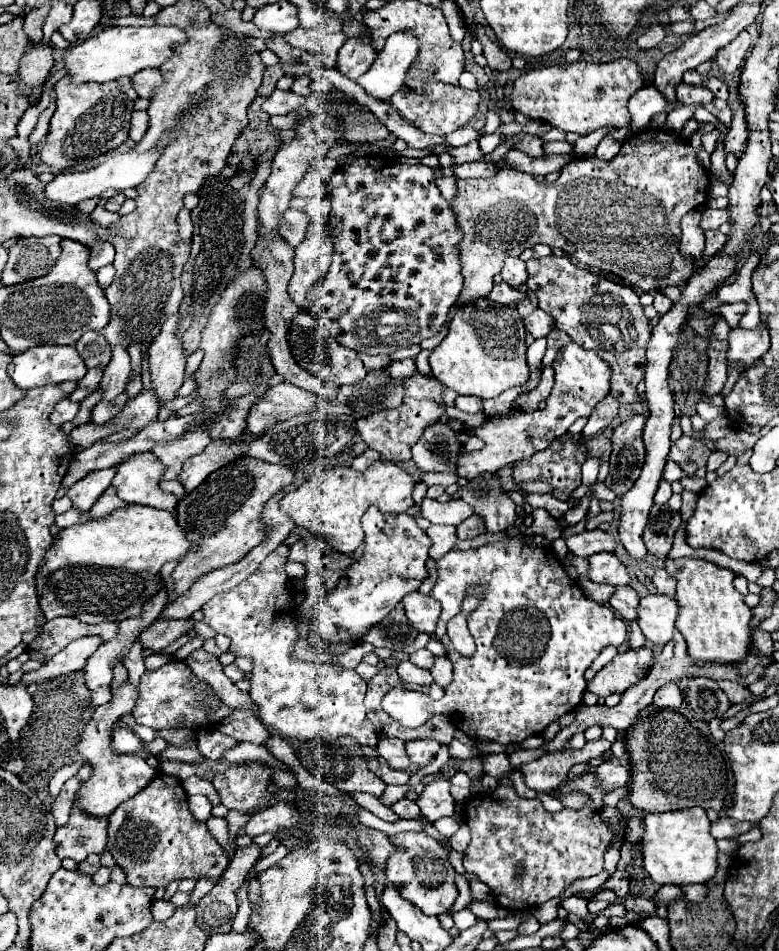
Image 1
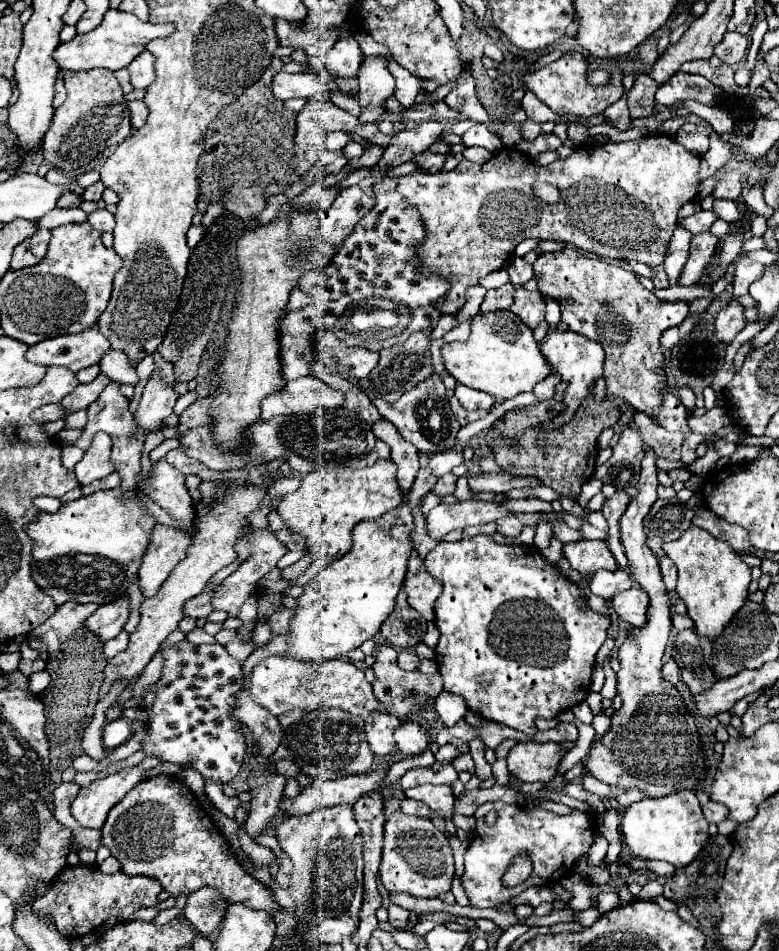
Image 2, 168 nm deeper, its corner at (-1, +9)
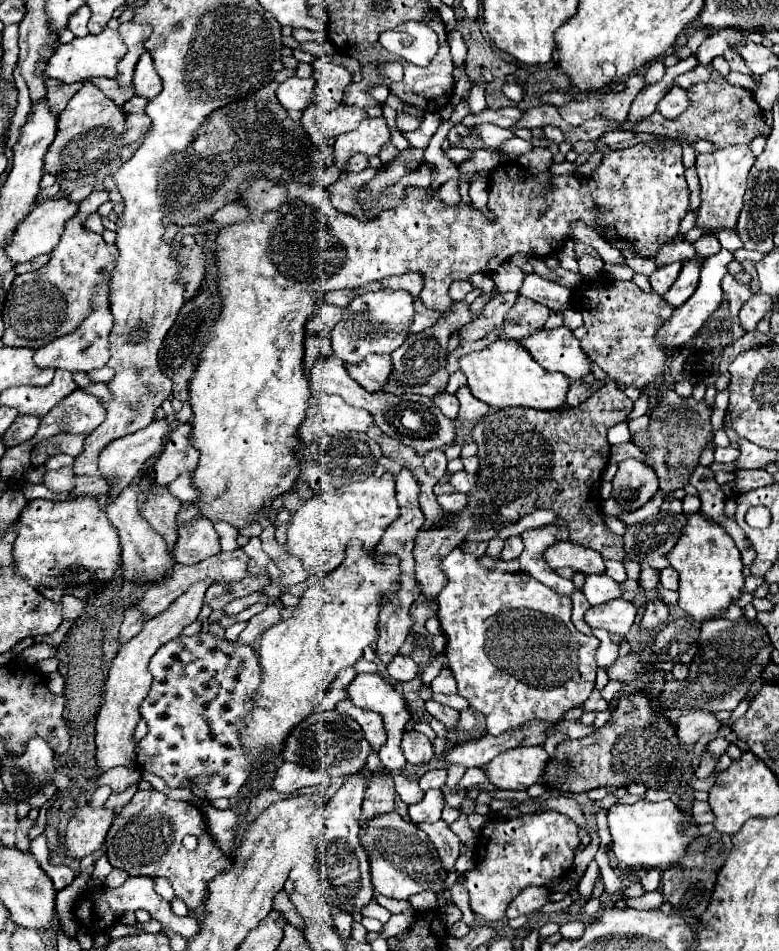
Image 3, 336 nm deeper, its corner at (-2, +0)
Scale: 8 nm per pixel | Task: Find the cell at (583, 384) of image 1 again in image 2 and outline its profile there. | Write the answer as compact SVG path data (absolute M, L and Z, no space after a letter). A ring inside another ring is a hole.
M558 329L548 331L540 345L542 345L542 355L548 359L552 369L556 369L562 375L562 381L566 381L570 385L564 395L564 403L568 405L568 409L560 417L556 417L552 423L542 425L542 431L548 433L572 419L578 405L588 397L588 387L594 385L596 379L604 375L604 369L602 369L604 367L604 349L602 349L602 345L598 345L596 341L592 341L584 335L578 335L574 331L558 331Z

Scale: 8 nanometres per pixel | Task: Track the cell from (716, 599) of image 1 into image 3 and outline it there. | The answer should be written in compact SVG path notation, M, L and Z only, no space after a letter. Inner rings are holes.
M703 514L687 516L689 524L681 534L675 548L667 554L669 564L679 572L679 608L687 612L691 622L723 618L727 606L745 592L745 576L741 554L733 538Z

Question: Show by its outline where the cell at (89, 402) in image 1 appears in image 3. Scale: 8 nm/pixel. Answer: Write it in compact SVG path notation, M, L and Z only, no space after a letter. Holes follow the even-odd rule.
M55 434L43 442L39 442L31 452L31 464L45 464L45 460L53 454L71 454L77 456L85 446L83 434Z

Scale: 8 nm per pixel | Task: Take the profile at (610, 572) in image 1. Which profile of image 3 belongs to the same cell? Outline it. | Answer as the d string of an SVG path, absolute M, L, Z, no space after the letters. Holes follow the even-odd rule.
M557 542L543 554L547 564L557 570L557 568L571 568L573 572L581 572L585 576L589 574L603 574L605 564L599 552L573 544L573 542Z

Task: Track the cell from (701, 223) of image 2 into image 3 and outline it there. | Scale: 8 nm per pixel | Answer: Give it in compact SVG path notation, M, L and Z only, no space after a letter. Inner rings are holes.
M677 240L673 244L667 244L663 250L659 250L659 258L655 260L657 266L661 264L669 264L675 260L687 260L695 256L695 246L687 240Z

